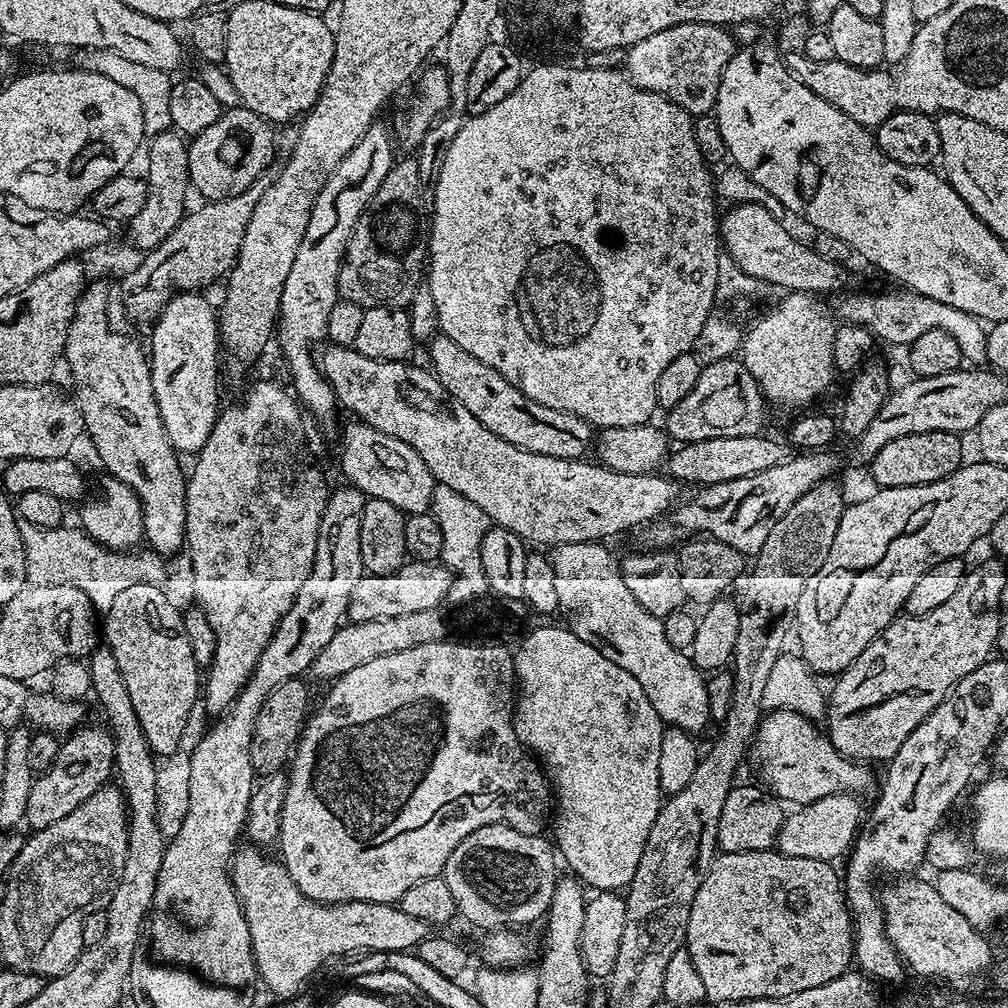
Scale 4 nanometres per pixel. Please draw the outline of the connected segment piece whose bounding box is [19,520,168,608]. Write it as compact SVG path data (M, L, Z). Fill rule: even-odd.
M20 520L19 530L26 544L26 572L32 585L78 586L93 600L102 598L102 606L108 607L114 598L136 585L163 585L168 574L167 561L151 550L117 550L102 547L83 529L44 528Z

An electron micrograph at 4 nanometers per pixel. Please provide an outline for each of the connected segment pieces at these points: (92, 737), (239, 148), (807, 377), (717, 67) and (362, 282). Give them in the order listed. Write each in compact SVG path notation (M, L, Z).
M81 726L61 743L58 758L33 779L30 786L30 799L26 801L24 824L32 832L46 830L46 826L54 826L54 822L62 822L70 810L78 810L90 794L105 787L108 779L113 779L116 763L116 744L112 741L112 733L107 727L88 728Z
M239 106L221 111L214 126L206 126L188 144L188 179L191 187L204 195L205 201L225 200L242 194L260 176L269 171L268 163L276 152L273 125Z
M789 292L773 306L752 329L746 332L742 343L742 359L746 370L754 374L758 386L764 392L764 399L769 405L777 404L780 408L804 408L812 404L832 384L834 377L834 334L838 327L833 313L824 309L823 299L807 292Z
M679 24L650 38L642 38L627 49L626 75L632 83L672 100L685 108L689 116L699 118L713 111L718 98L718 86L738 44L732 41L727 27L718 24Z
M408 158L408 160L400 160L397 159L395 163L392 165L392 169L386 174L386 178L382 182L382 186L376 191L374 194L374 198L368 204L368 209L364 211L358 218L358 222L356 223L356 229L352 231L352 237L348 239L348 249L344 252L344 263L340 265L340 273L338 274L338 286L336 287L336 291L338 293L339 299L342 300L349 300L350 302L358 302L361 304L364 309L366 308L373 308L374 306L390 306L391 308L403 308L407 309L409 305L412 303L412 299L414 298L414 294L417 290L422 287L422 281L425 279L426 276L426 261L428 259L428 234L430 231L430 208L429 205L426 203L426 196L424 200L424 187L426 187L426 181L424 179L424 175L420 172L420 167L418 166L418 162L414 158Z

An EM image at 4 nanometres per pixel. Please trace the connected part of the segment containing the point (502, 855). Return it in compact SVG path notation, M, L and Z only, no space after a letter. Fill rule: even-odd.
M491 824L474 830L474 834L458 842L442 873L446 886L450 886L450 894L454 894L457 913L483 930L512 930L520 926L516 924L532 924L540 915L541 919L552 904L558 879L557 849L544 839L543 835L522 834L509 824Z

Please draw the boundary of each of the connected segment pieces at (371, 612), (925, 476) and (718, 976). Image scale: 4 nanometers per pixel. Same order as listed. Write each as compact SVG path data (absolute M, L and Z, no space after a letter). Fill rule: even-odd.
M426 560L406 562L394 574L365 574L358 586L354 586L354 594L350 594L348 620L357 624L378 618L398 618L398 614L418 614L418 610L440 608L448 600L453 579L454 574L443 563Z
M932 432L908 434L887 442L879 450L877 457L870 465L870 472L882 488L901 488L902 486L922 486L938 482L962 467L965 459L964 448L960 445L961 437L955 432ZM961 459L961 460L960 460Z
M777 850L767 852L720 852L712 861L698 894L690 906L690 922L686 937L686 950L694 962L694 970L702 977L705 997L712 1002L738 1002L748 998L782 998L786 994L798 994L798 990L811 990L813 986L822 986L843 972L849 971L854 964L854 917L844 894L842 876L832 869L833 865L818 858L788 857Z

